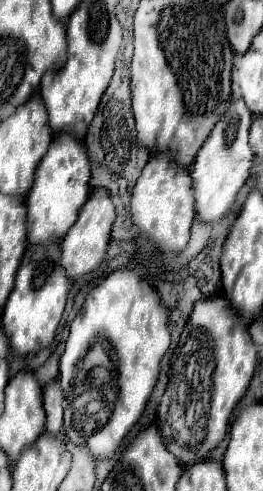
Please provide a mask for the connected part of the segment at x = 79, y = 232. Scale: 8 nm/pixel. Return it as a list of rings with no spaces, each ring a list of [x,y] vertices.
[[[93,189],[87,203],[83,205],[79,219],[69,229],[65,239],[61,241],[61,265],[69,279],[79,279],[87,273],[91,273],[105,257],[109,239],[111,239],[111,225],[115,219],[115,205],[111,201],[111,195],[107,189]]]

